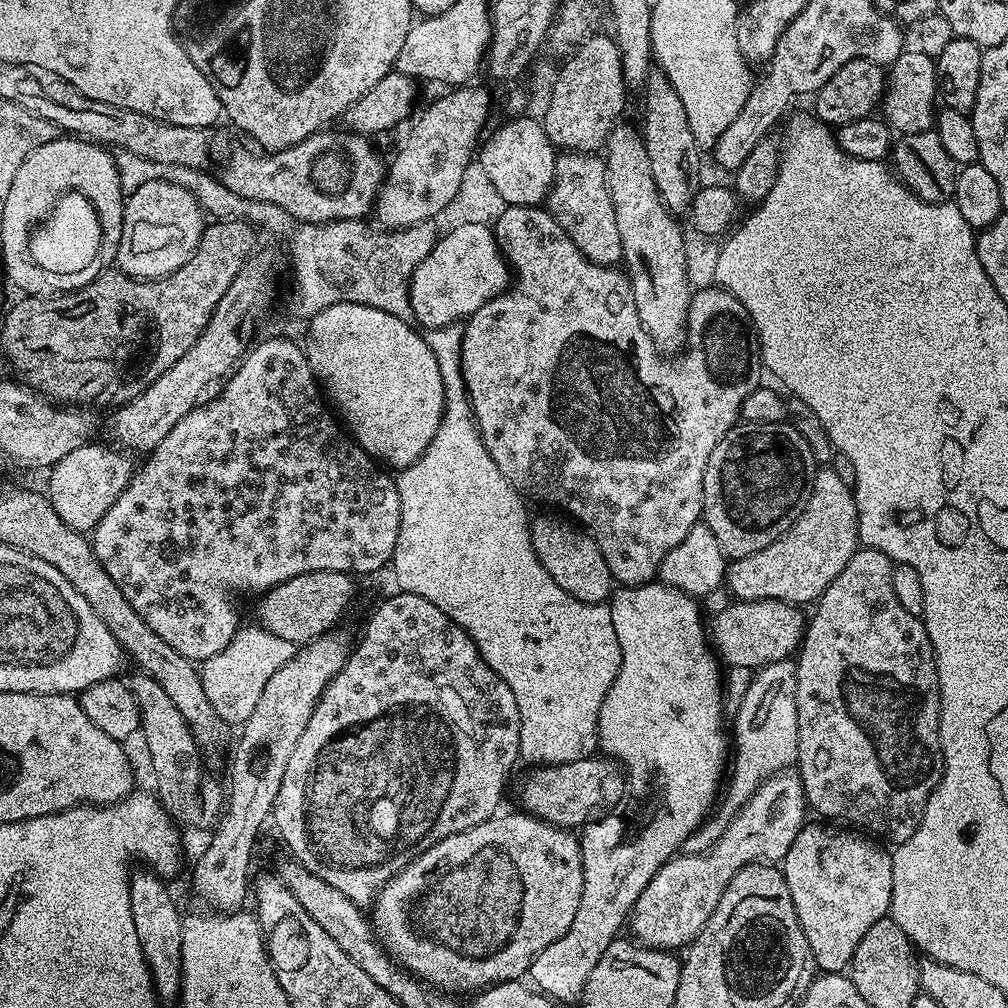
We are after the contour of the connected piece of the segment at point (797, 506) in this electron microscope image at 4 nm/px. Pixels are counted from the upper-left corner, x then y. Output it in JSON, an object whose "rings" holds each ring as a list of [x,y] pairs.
{"rings":[[[744,422],[722,436],[706,462],[702,520],[708,525],[714,538],[718,538],[725,557],[749,556],[770,546],[770,542],[774,542],[779,536],[785,536],[794,526],[798,514],[806,510],[806,502],[810,498],[810,490],[817,471],[818,465],[810,450],[810,442],[806,442],[806,438],[802,438],[800,431],[793,428],[791,423]]]}

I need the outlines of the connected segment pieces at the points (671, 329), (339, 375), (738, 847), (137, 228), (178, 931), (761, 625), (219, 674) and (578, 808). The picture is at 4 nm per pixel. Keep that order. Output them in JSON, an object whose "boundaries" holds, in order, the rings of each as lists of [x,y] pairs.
{"boundaries":[[[[617,123],[606,141],[608,189],[622,237],[622,264],[632,285],[638,316],[657,349],[665,350],[686,336],[688,304],[693,293],[688,288],[688,252],[684,249],[684,232],[676,221],[679,219],[669,212],[658,194],[641,129],[624,123]]],[[[354,304],[325,308],[309,319],[306,326],[310,370],[319,378],[327,399],[340,407],[339,415],[342,420],[344,415],[343,423],[352,439],[373,460],[385,460],[396,470],[409,468],[413,457],[404,456],[404,444],[414,443],[420,436],[420,428],[412,417],[412,400],[404,392],[444,391],[438,358],[426,346],[423,335],[394,314]]],[[[777,774],[765,780],[739,812],[729,819],[732,821],[724,837],[709,852],[700,852],[697,856],[677,854],[656,871],[632,907],[631,935],[650,948],[680,950],[691,944],[702,926],[706,926],[710,914],[714,914],[730,878],[734,878],[738,870],[757,863],[761,858],[768,862],[783,861],[806,823],[804,812],[804,784],[799,775]]],[[[146,182],[138,193],[140,204],[125,203],[124,229],[114,260],[119,271],[138,280],[160,280],[178,270],[200,244],[206,213],[194,194],[174,182]]],[[[133,871],[128,877],[128,897],[130,898],[130,918],[134,918],[134,934],[138,934],[138,942],[144,951],[144,961],[148,964],[148,973],[152,976],[152,987],[155,988],[157,997],[161,1001],[175,1001],[180,995],[180,980],[182,974],[184,923],[182,915],[176,909],[176,900],[168,893],[168,888],[163,884],[161,877],[155,871]]],[[[784,600],[733,601],[720,611],[710,626],[713,645],[721,659],[736,668],[759,670],[766,665],[789,659],[803,643],[806,616],[797,605]]],[[[259,626],[236,629],[234,638],[226,650],[214,654],[214,658],[206,658],[199,665],[200,681],[204,683],[206,694],[212,697],[212,705],[221,721],[236,720],[242,722],[250,718],[258,697],[262,695],[262,686],[270,682],[270,674],[278,670],[290,658],[294,658],[297,645],[286,642],[286,638],[278,638],[278,634],[270,634],[270,630]]],[[[585,758],[565,764],[545,764],[531,769],[532,776],[524,780],[520,788],[520,800],[525,813],[537,816],[559,828],[575,829],[593,815],[592,811],[604,796],[604,772],[596,758]]]]}

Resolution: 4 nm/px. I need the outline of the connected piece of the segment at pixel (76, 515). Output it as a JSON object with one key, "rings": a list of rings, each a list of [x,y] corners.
{"rings":[[[89,442],[78,446],[78,450],[70,450],[70,454],[53,464],[47,473],[46,495],[58,518],[62,518],[62,522],[66,522],[66,526],[74,531],[85,534],[91,533],[106,510],[114,506],[122,490],[126,490],[126,486],[132,481],[134,471],[134,464],[127,460],[129,457],[123,451],[115,447],[103,448],[96,443]]]}

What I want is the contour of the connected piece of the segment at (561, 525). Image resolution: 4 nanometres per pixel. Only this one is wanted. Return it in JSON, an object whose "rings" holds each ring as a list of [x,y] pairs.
{"rings":[[[540,516],[531,521],[534,554],[546,574],[550,574],[550,578],[554,578],[554,582],[558,582],[566,594],[578,598],[578,602],[605,603],[614,591],[614,581],[602,550],[596,545],[596,539],[589,536],[585,529],[571,519],[560,516]]]}

